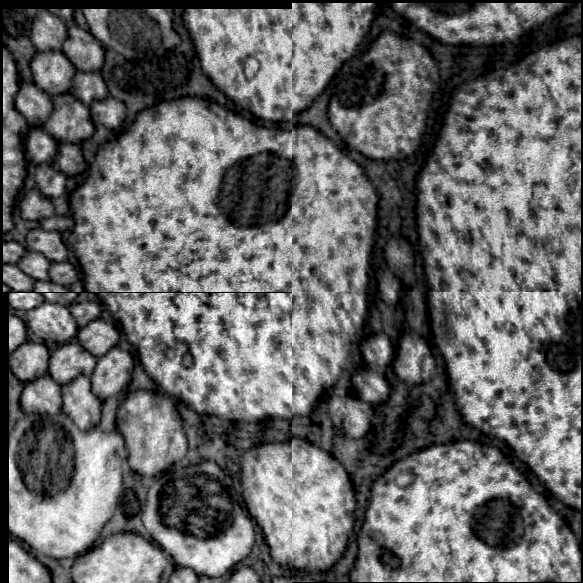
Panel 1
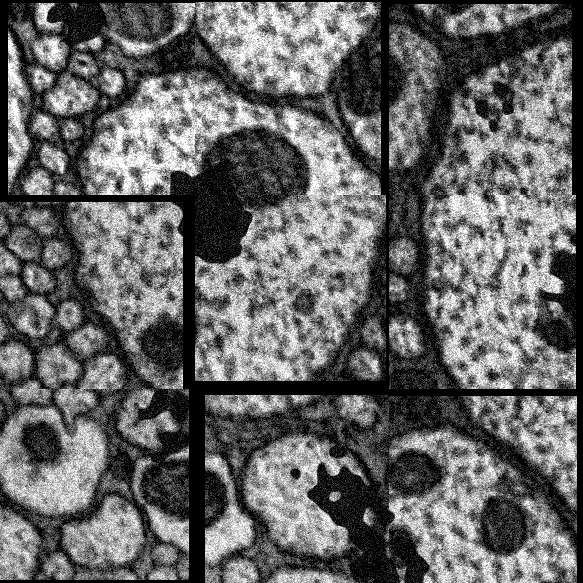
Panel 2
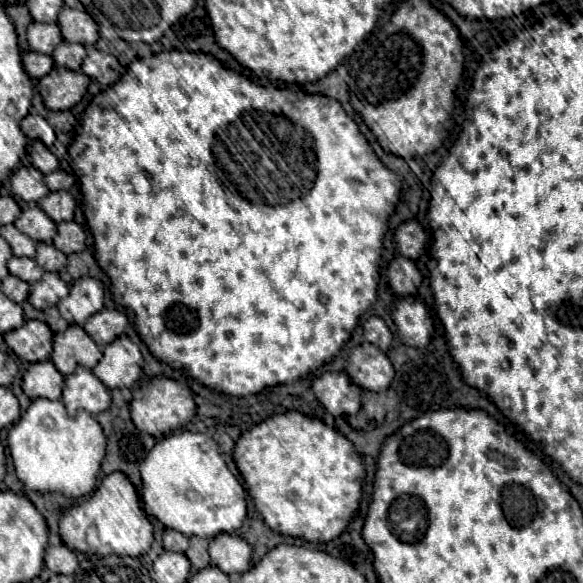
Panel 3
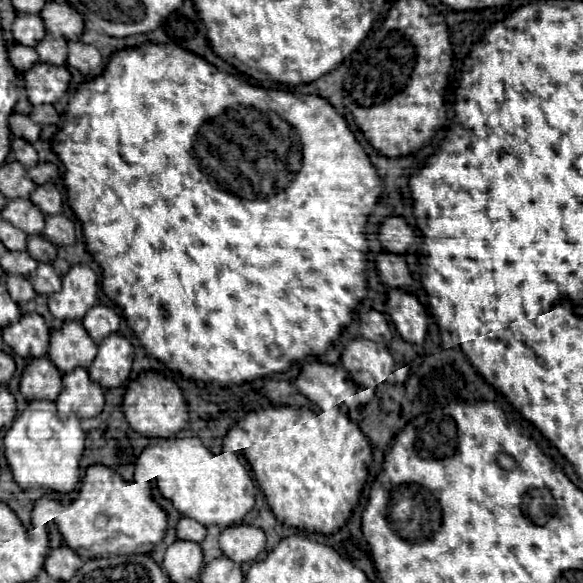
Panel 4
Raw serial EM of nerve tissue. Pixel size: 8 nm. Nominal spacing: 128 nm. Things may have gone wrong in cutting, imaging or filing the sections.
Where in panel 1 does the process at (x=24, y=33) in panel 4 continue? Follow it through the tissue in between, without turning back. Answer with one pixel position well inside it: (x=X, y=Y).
(x=53, y=71)

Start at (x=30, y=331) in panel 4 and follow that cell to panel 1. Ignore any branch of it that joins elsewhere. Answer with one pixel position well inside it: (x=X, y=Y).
(x=29, y=362)

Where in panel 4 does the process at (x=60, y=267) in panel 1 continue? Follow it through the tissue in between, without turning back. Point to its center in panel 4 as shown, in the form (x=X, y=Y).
(x=59, y=230)

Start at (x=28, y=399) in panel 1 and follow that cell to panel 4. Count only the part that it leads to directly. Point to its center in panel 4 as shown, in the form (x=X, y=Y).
(x=40, y=380)

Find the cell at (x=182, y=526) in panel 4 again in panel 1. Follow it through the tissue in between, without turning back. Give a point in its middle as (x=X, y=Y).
(x=182, y=580)

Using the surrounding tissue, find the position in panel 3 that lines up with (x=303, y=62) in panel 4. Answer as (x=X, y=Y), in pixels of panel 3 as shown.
(x=308, y=53)

